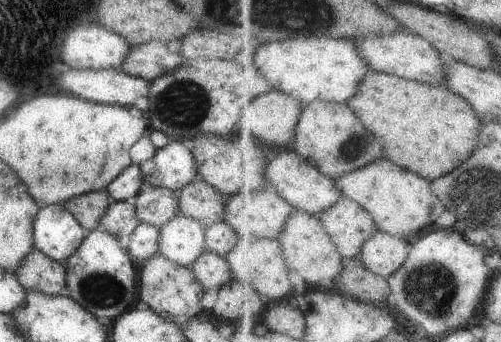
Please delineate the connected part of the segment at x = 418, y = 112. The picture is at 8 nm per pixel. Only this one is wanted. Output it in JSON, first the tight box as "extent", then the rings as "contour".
{"extent":[349,69,483,181],"contour":[[[371,69],[366,79],[360,85],[358,95],[349,101],[356,115],[362,118],[370,133],[382,135],[386,139],[386,149],[390,151],[390,159],[394,159],[402,167],[410,167],[412,171],[420,173],[422,177],[436,181],[452,171],[456,171],[462,163],[466,163],[480,145],[480,131],[483,121],[469,99],[458,95],[450,87],[422,83],[414,79],[398,77],[398,75]]]}

